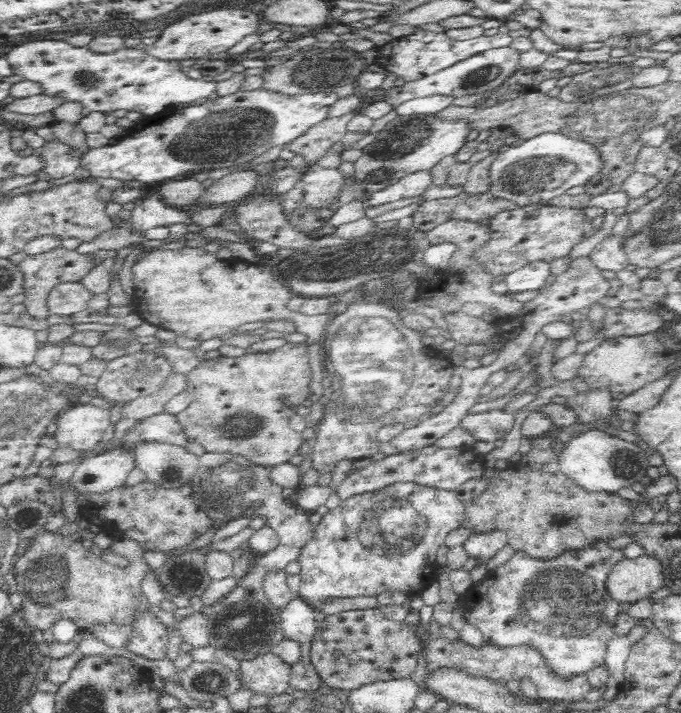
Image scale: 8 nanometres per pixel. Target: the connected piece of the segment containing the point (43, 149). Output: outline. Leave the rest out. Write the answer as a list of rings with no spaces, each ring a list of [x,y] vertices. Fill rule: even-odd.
[[[60,141],[45,142],[39,149],[39,156],[43,156],[43,171],[50,178],[64,178],[74,174],[76,168],[80,168],[80,155],[68,155],[68,144]],[[56,152],[65,154],[56,158]]]

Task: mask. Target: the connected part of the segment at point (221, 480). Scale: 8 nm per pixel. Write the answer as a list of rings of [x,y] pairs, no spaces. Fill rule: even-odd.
[[[208,452],[198,456],[198,464],[198,470],[189,482],[193,490],[190,495],[200,509],[204,508],[204,502],[208,503],[205,512],[213,524],[230,522],[242,517],[250,518],[250,514],[258,514],[258,518],[266,520],[265,525],[276,531],[280,544],[293,544],[298,548],[304,548],[304,544],[312,540],[315,527],[310,524],[309,516],[304,514],[306,511],[298,510],[298,506],[294,508],[292,504],[284,502],[283,488],[274,483],[269,476],[270,466],[260,468],[263,464],[252,464],[239,454]],[[252,500],[260,500],[262,506],[258,510],[250,510]]]

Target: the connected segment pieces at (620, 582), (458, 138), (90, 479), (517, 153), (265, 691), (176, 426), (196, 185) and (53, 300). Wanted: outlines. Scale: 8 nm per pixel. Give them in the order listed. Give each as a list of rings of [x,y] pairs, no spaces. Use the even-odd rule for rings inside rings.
[[[646,554],[618,562],[605,580],[609,595],[616,602],[635,603],[654,594],[663,584],[665,569],[655,556]]]
[[[436,115],[423,118],[399,117],[390,120],[373,142],[362,148],[362,156],[354,163],[355,178],[370,193],[384,190],[413,172],[430,170],[442,158],[456,154],[466,141],[472,127],[464,119],[440,119]]]
[[[122,446],[116,447],[83,459],[72,474],[71,484],[78,493],[107,493],[124,485],[134,468],[134,456]]]
[[[546,132],[542,136],[526,140],[522,146],[509,147],[496,155],[496,160],[490,164],[489,191],[498,198],[517,203],[517,206],[528,206],[531,203],[539,206],[541,202],[548,202],[574,186],[586,184],[592,176],[600,172],[602,166],[604,163],[600,159],[598,149],[590,143],[570,140],[563,134]],[[556,138],[560,138],[560,142]],[[528,172],[534,176],[528,178]]]
[[[273,651],[240,660],[241,684],[255,694],[276,697],[289,686],[290,665]]]
[[[161,412],[139,423],[137,422],[127,431],[122,440],[122,442],[135,445],[152,441],[183,447],[188,444],[186,434],[184,434],[180,423],[176,420],[176,415],[166,412]]]
[[[187,178],[182,180],[169,180],[156,186],[157,193],[168,205],[182,210],[188,204],[192,206],[197,198],[204,192],[206,184]]]
[[[80,282],[58,284],[52,292],[48,292],[48,311],[50,315],[72,317],[87,310],[88,300],[94,296]]]

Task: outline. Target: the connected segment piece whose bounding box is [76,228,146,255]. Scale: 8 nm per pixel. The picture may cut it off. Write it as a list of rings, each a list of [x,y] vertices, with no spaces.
[[[114,228],[98,235],[93,241],[82,242],[76,252],[78,254],[93,254],[99,250],[114,250],[129,247],[134,244],[141,244],[146,241],[143,234],[131,233],[130,229]]]

